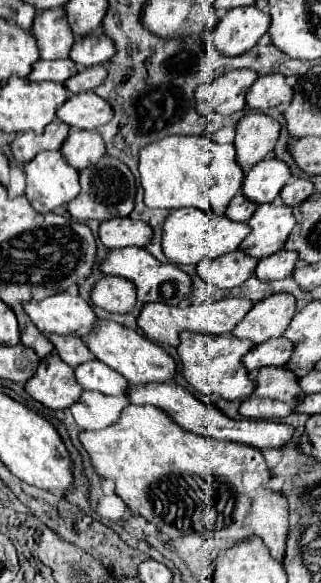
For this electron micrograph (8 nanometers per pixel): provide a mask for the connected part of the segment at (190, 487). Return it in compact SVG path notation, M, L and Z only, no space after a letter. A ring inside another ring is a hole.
M126 405L114 425L100 431L82 431L80 443L90 455L96 475L100 479L112 479L114 493L126 503L126 507L154 523L168 539L186 537L192 529L204 539L216 537L234 543L246 541L248 537L260 537L270 555L282 563L290 531L288 503L280 493L264 487L272 473L258 449L234 441L218 441L188 433L154 405Z

